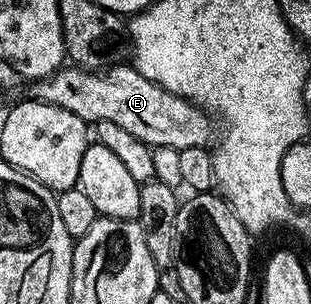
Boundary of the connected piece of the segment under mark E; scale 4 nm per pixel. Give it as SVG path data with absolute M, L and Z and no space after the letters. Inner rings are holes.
M73 64L63 65L52 76L36 78L29 83L25 97L27 99L52 104L80 116L87 124L97 124L112 120L119 128L125 128L136 140L144 140L151 148L200 148L209 147L211 115L194 106L188 100L152 84L130 64L111 66L105 72L82 70Z

